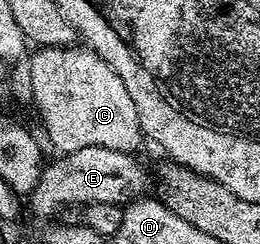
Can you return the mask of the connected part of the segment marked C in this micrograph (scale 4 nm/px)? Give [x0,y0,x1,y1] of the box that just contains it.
[30,46,142,153]

